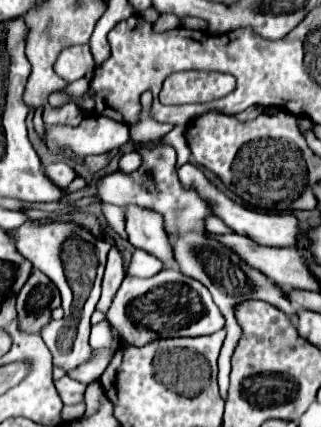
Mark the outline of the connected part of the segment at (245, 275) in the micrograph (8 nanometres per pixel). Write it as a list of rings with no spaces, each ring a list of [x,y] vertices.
[[[158,146],[150,150],[138,150],[142,154],[142,166],[132,172],[132,174],[112,174],[104,178],[97,184],[88,185],[76,192],[70,193],[61,202],[78,200],[88,196],[98,196],[102,202],[110,202],[116,206],[128,206],[128,204],[138,204],[150,210],[156,210],[164,216],[164,226],[166,232],[180,232],[180,240],[174,242],[176,248],[176,262],[180,266],[180,272],[184,272],[190,278],[200,280],[212,294],[216,306],[222,310],[226,318],[226,340],[220,350],[218,358],[218,384],[222,398],[228,394],[228,376],[230,376],[230,356],[238,344],[240,338],[240,328],[236,324],[236,318],[232,318],[232,304],[238,304],[240,300],[264,300],[286,312],[288,316],[296,316],[294,308],[288,304],[288,298],[284,296],[284,290],[276,284],[272,284],[262,272],[256,272],[254,268],[248,268],[248,264],[240,262],[238,256],[228,252],[222,244],[216,244],[216,240],[208,240],[206,236],[200,236],[204,232],[204,218],[210,216],[208,206],[204,206],[202,200],[198,200],[196,194],[180,188],[180,180],[174,172],[176,164],[176,152],[170,146]]]

